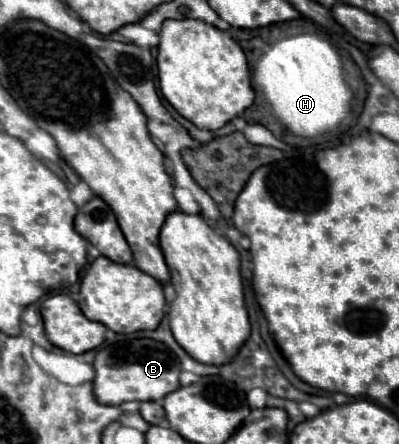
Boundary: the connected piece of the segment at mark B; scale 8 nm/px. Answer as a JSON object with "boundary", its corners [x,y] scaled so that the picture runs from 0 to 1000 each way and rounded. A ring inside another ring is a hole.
{"boundary":[[[316,764],[286,777],[246,786],[236,804],[236,894],[261,912],[301,912],[311,903],[396,903],[416,885],[431,885],[451,872],[451,813],[436,795],[381,764]]]}

